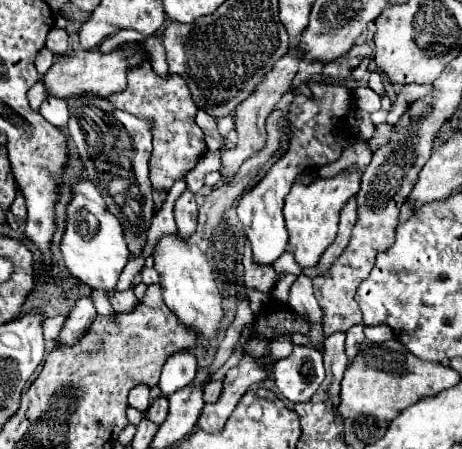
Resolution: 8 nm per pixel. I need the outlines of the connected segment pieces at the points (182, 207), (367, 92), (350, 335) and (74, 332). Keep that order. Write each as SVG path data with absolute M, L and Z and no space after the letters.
M186 190L176 200L174 218L176 218L176 226L178 226L178 236L188 240L196 232L196 224L198 224L198 206L196 206L196 198L192 196L192 192Z
M362 86L362 88L356 88L354 90L354 98L356 98L356 106L366 110L366 112L374 112L374 110L380 110L380 96L370 90L368 86Z
M356 324L346 332L346 354L348 354L348 358L356 356L358 346L364 342L364 338L366 338L364 336L364 324Z
M88 294L80 296L76 300L74 308L70 310L68 320L66 320L58 340L60 342L76 342L76 340L80 340L86 334L86 330L88 330L88 326L92 324L94 318L96 318L96 308L94 308L92 296L88 296Z

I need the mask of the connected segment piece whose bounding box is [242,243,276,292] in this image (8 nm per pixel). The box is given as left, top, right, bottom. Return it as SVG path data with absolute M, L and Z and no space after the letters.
M246 243L244 247L242 264L246 286L252 286L252 288L256 288L260 292L268 292L274 286L274 282L276 282L274 270L256 266L256 262L252 262L252 250L249 243Z

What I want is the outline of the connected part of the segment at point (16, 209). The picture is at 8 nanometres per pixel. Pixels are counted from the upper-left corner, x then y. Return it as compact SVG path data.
M16 186L16 200L14 200L14 204L10 206L10 210L12 210L12 214L16 216L16 218L26 218L26 202L24 202L24 196L22 196L22 190Z

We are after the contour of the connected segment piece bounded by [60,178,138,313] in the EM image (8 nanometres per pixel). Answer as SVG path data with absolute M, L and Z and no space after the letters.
M86 178L76 180L72 186L72 200L66 206L66 230L60 240L60 250L68 272L80 282L88 284L90 288L106 291L116 313L128 313L136 307L138 300L133 289L131 293L115 290L118 276L126 266L126 262L130 260L122 226L118 218L108 210L106 200L98 192L98 188Z

